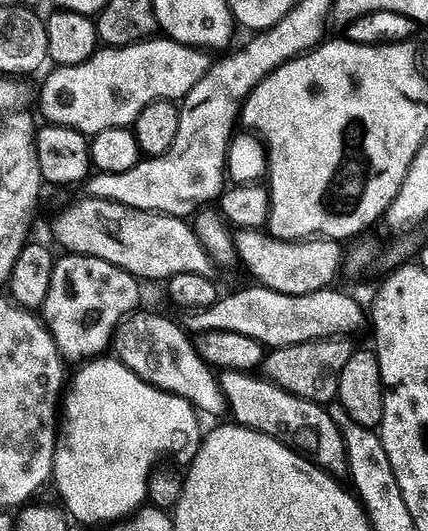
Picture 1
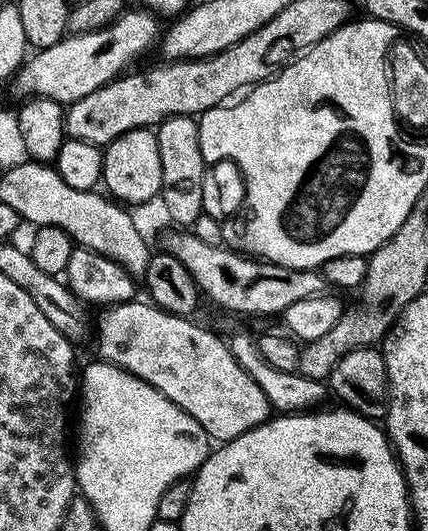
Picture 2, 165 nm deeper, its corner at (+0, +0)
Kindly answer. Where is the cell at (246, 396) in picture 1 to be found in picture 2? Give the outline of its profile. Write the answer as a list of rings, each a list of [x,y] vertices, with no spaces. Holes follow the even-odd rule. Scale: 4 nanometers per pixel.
[[[151,303],[117,304],[109,307],[100,320],[100,352],[105,361],[111,362],[133,376],[139,376],[152,388],[157,388],[167,400],[172,400],[190,418],[194,418],[208,432],[213,442],[221,445],[244,436],[247,432],[261,428],[273,419],[274,409],[270,398],[262,387],[235,360],[231,347],[223,344],[212,332],[192,324],[191,319],[172,316],[168,312],[153,306]]]

